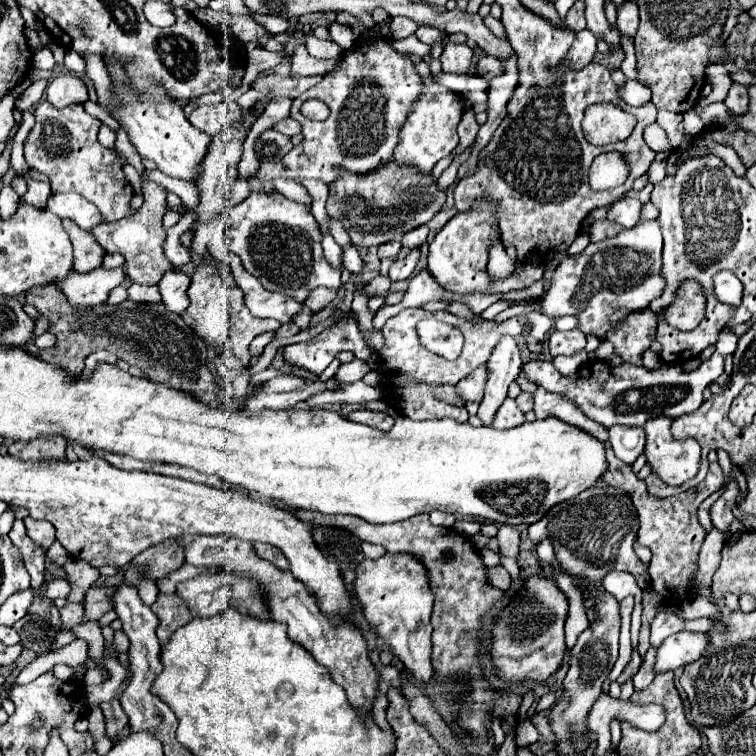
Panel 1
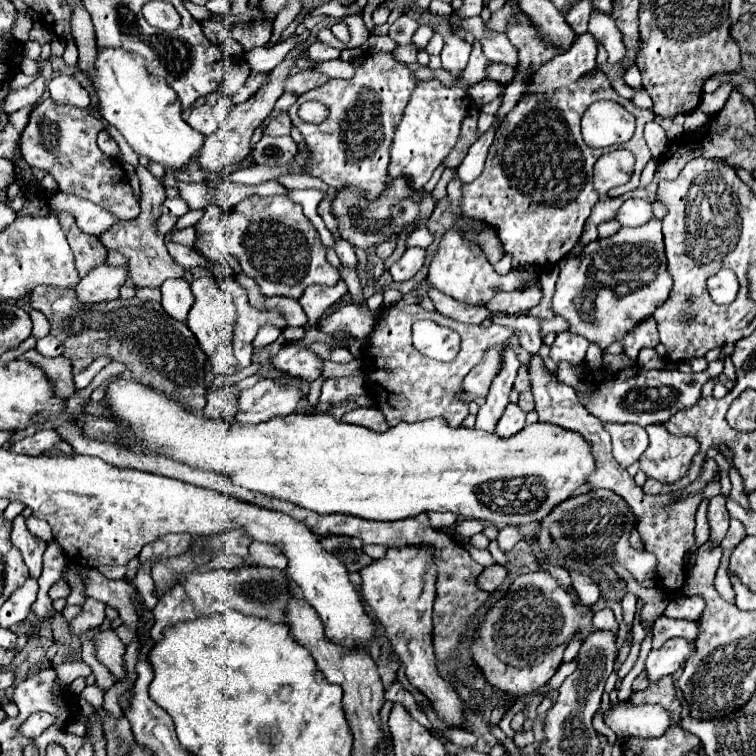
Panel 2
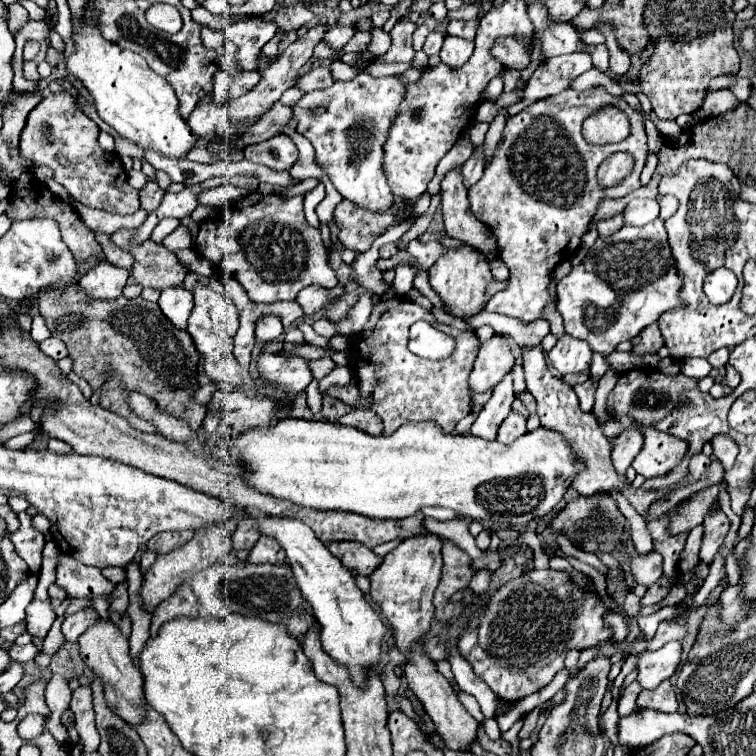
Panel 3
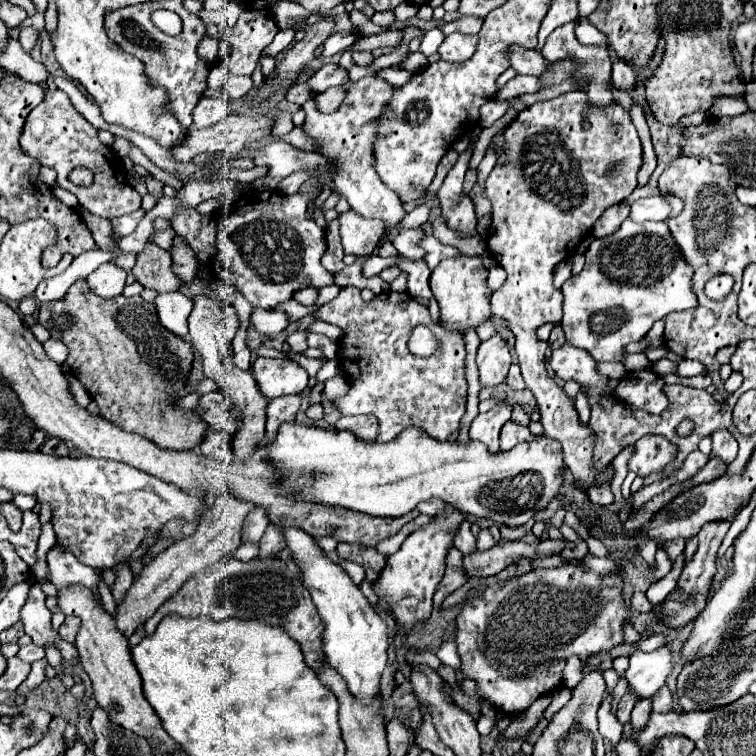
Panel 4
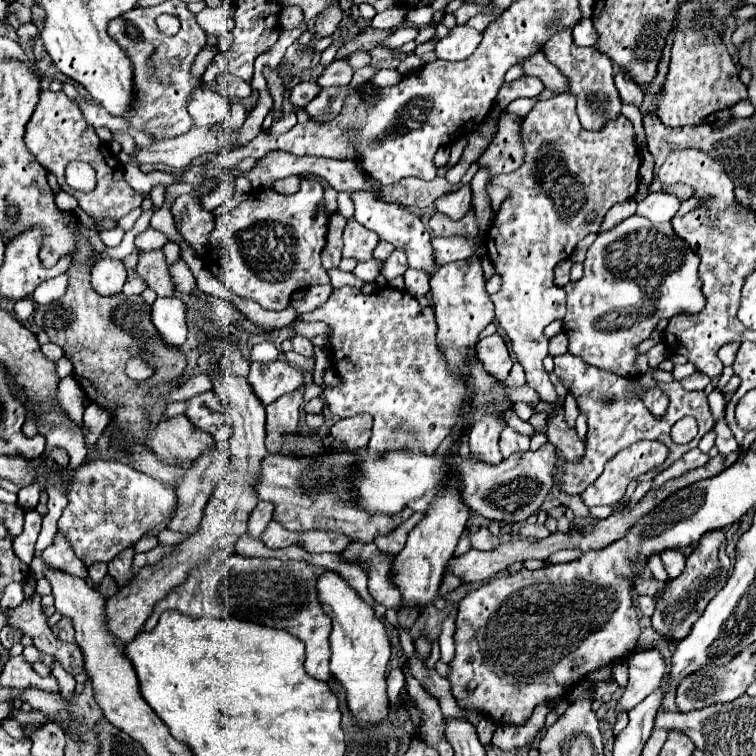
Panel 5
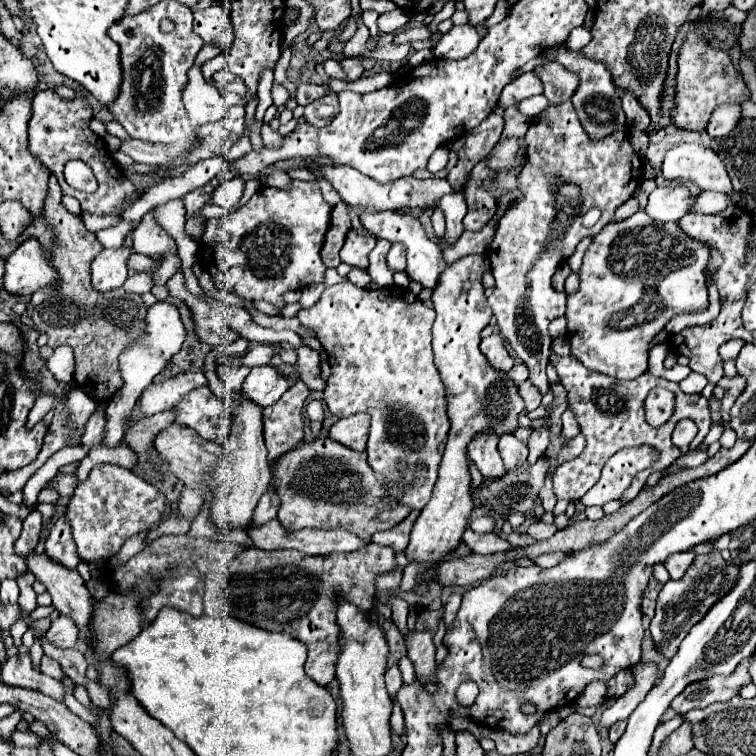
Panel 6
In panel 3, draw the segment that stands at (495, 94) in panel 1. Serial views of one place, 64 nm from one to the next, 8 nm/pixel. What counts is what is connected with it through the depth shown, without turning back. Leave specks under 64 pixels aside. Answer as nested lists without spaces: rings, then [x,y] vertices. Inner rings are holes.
[[[474,146],[472,156],[462,164],[462,176],[464,176],[464,186],[470,188],[480,180],[484,172],[484,146]]]

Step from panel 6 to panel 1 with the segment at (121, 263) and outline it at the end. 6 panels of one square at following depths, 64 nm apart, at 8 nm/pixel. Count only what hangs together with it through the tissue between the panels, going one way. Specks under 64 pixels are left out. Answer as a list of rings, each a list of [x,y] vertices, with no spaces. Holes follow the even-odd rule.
[[[96,268],[92,272],[80,274],[78,270],[70,270],[64,280],[56,284],[68,298],[68,304],[74,308],[88,308],[104,304],[110,290],[116,288],[124,280],[122,268]]]

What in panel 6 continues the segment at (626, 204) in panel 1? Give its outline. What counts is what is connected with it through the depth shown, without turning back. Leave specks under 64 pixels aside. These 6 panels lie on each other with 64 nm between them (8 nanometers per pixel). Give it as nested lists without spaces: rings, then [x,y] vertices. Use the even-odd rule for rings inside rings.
[[[660,186],[648,196],[644,212],[656,222],[676,222],[694,204],[694,196],[684,186]]]

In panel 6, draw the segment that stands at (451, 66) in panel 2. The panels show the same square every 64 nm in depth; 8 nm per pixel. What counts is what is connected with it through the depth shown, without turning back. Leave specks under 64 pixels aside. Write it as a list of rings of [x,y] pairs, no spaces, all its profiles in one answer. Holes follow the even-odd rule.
[[[452,26],[448,34],[442,36],[442,40],[434,48],[436,58],[446,58],[446,60],[462,60],[468,54],[476,50],[480,42],[480,34],[474,26]]]

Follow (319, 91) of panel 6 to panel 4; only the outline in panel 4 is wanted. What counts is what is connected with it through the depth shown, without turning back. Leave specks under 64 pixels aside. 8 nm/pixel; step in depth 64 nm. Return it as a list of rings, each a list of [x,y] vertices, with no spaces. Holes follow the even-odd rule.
[[[300,82],[300,84],[290,86],[284,98],[286,98],[288,102],[294,102],[294,104],[298,104],[298,106],[300,106],[300,104],[302,104],[302,102],[304,102],[308,96],[312,96],[312,92],[308,92],[306,84],[302,84],[302,82]]]

